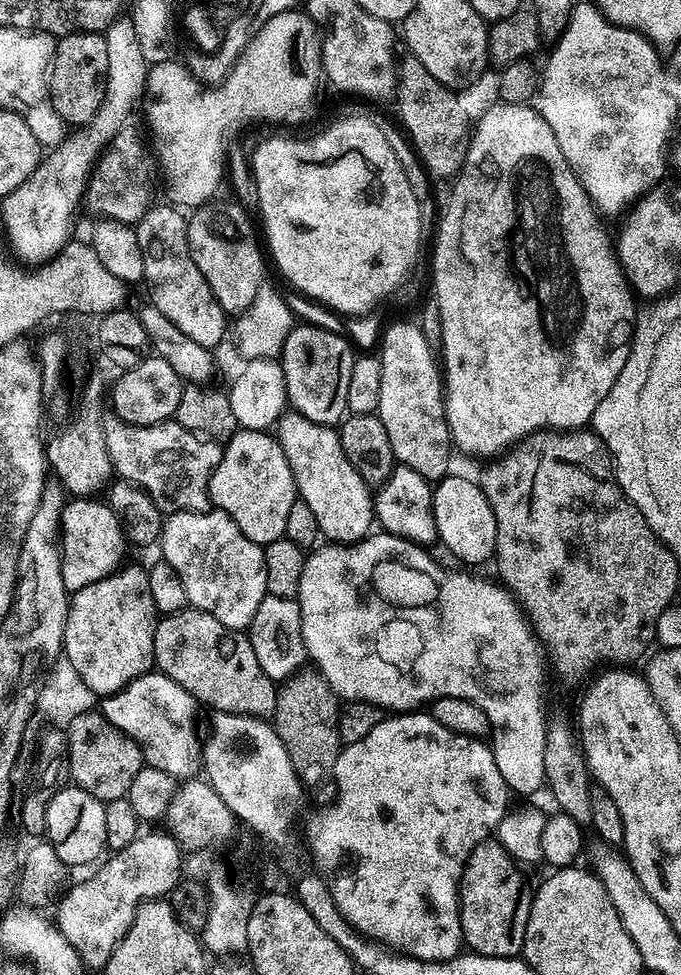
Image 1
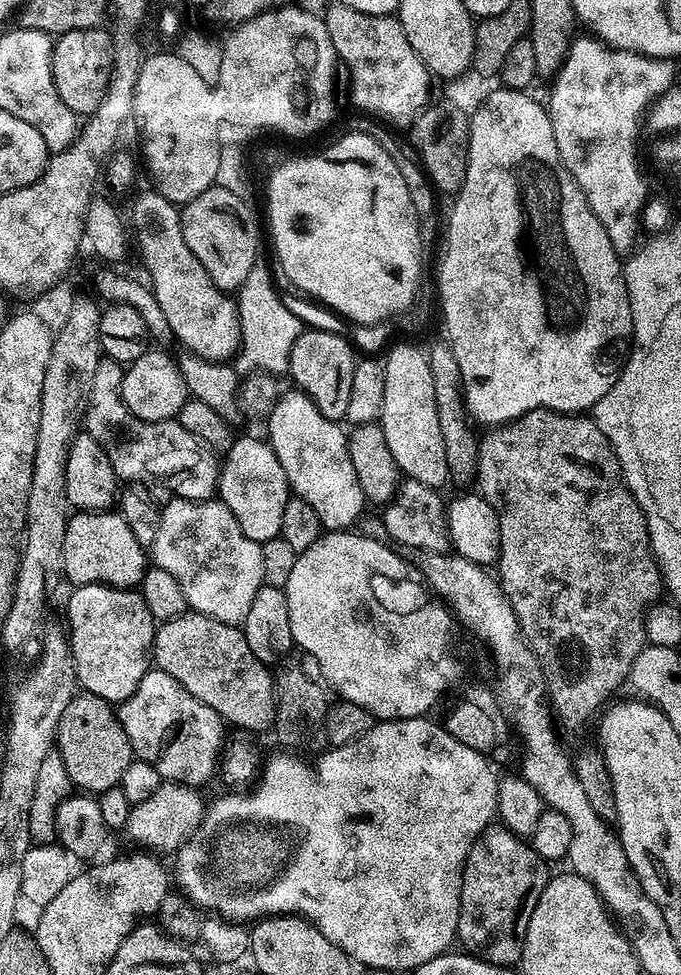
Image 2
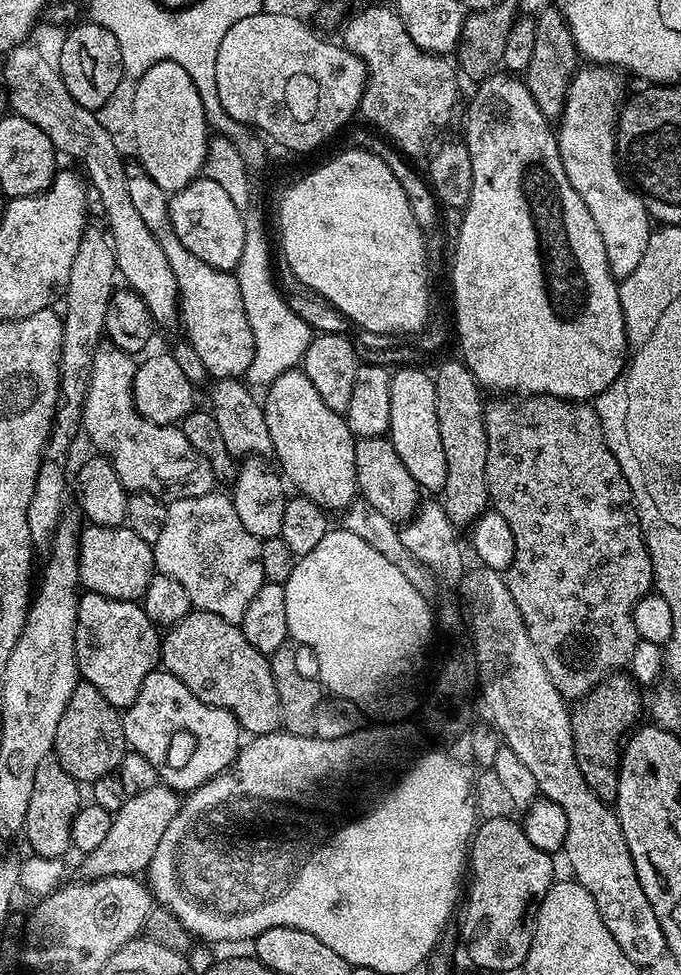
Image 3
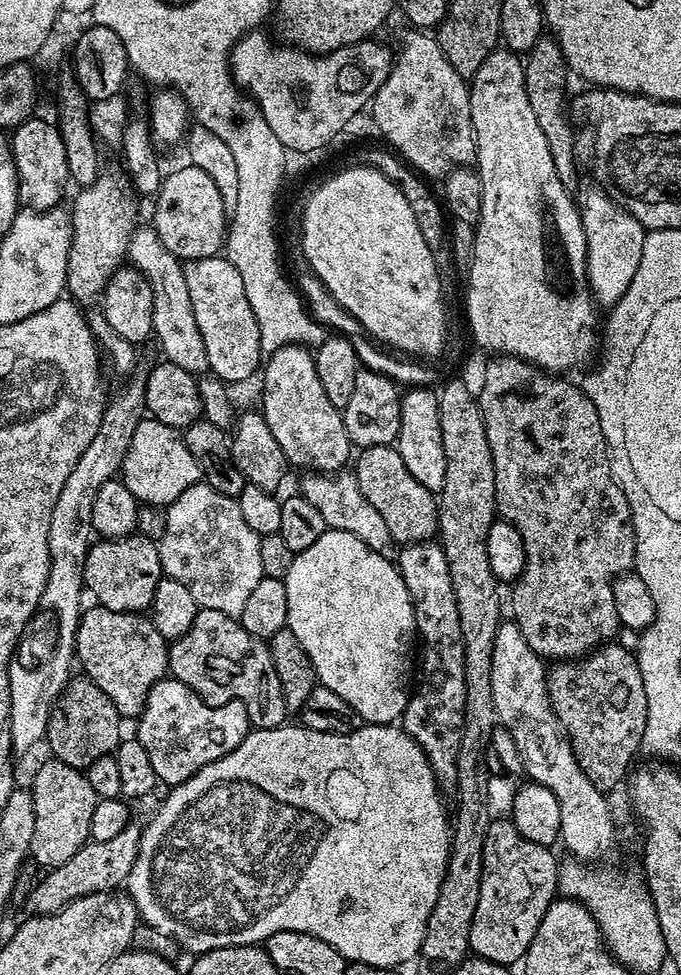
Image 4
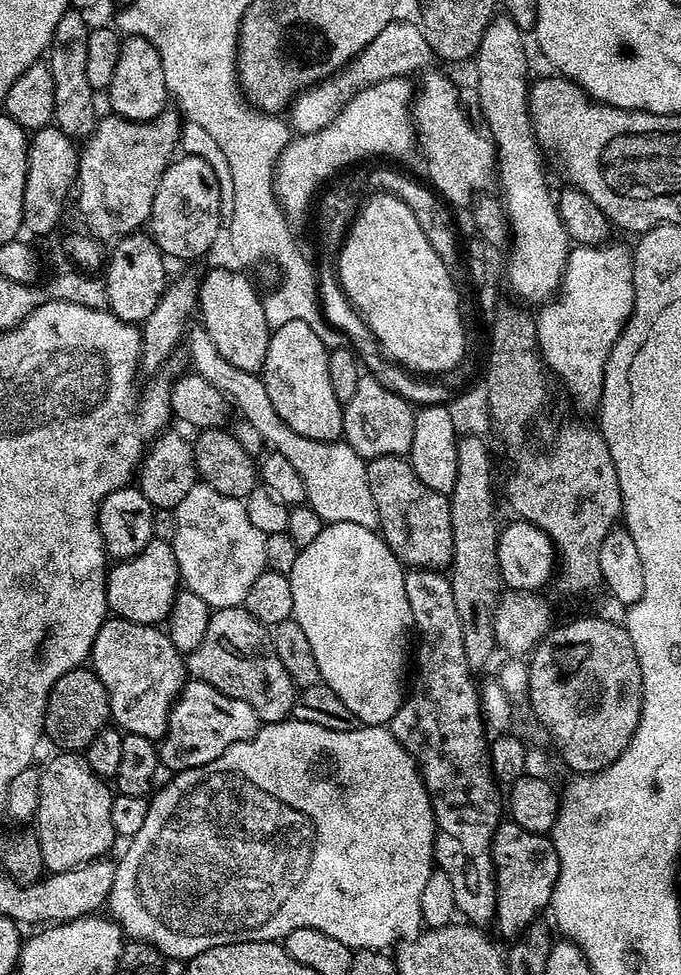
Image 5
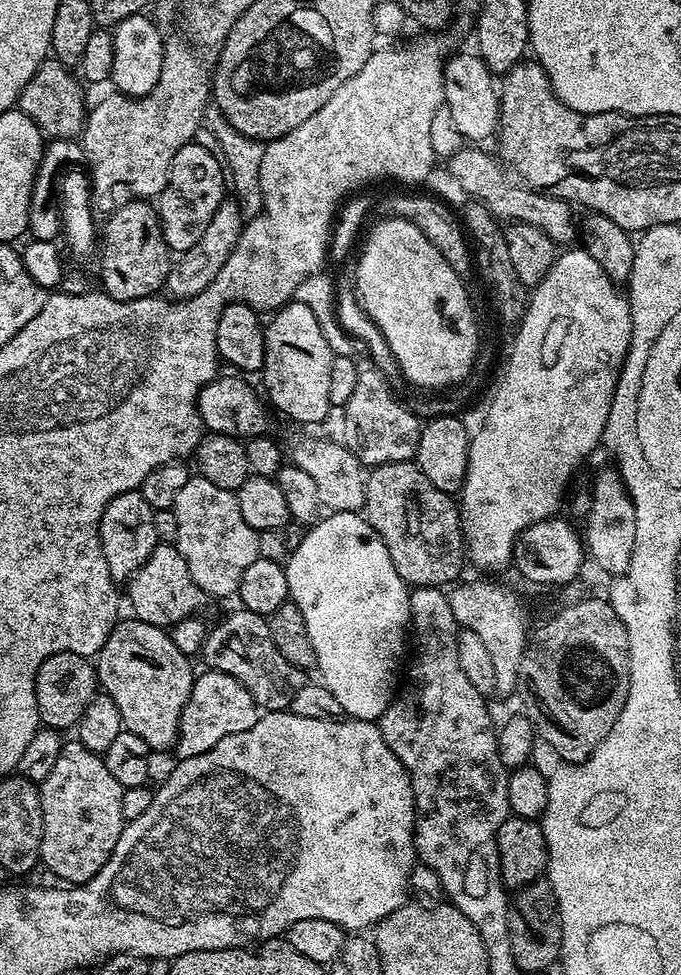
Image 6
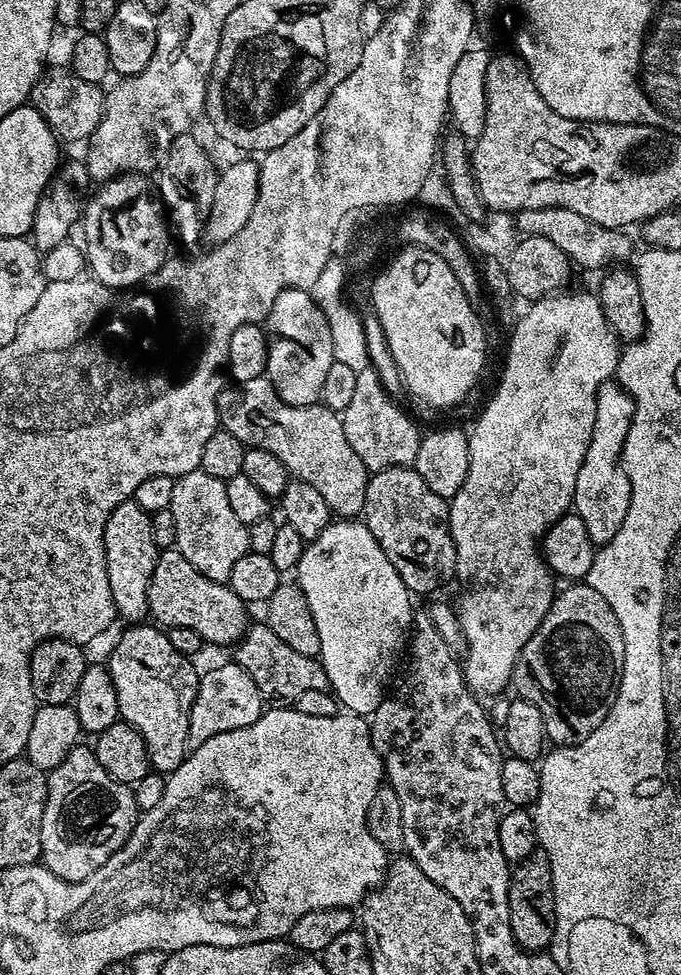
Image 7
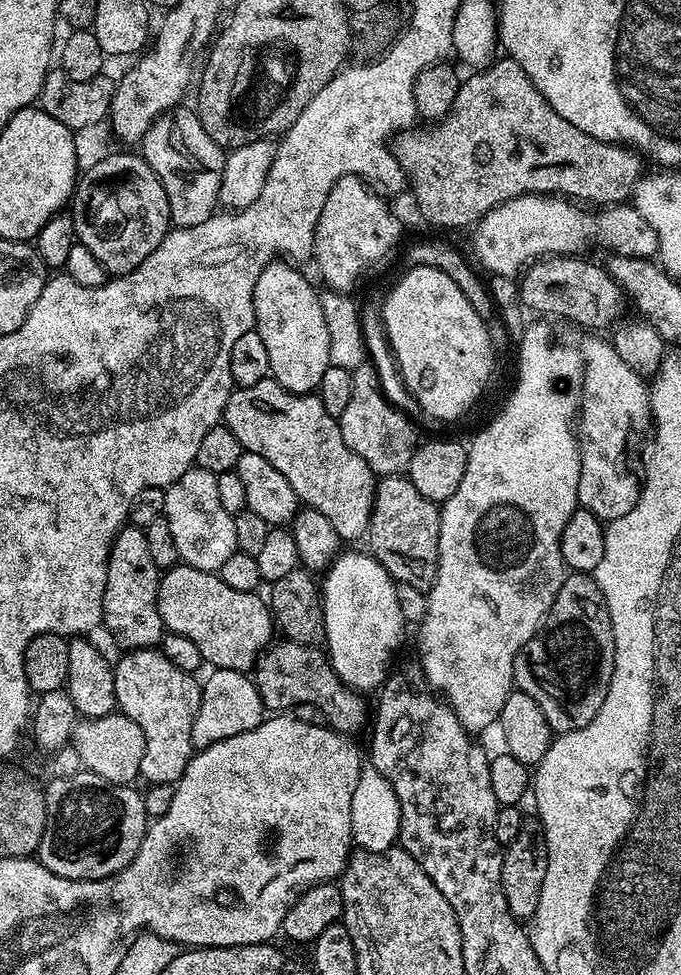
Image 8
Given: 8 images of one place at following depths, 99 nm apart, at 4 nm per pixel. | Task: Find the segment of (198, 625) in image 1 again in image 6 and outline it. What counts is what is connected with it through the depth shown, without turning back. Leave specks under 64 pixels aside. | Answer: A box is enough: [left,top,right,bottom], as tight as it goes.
[202,607,290,706]

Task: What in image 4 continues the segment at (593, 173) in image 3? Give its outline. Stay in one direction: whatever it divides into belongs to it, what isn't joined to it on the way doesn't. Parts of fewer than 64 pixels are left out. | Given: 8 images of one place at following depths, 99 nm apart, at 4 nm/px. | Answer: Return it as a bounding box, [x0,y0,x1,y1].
[578,186,646,306]

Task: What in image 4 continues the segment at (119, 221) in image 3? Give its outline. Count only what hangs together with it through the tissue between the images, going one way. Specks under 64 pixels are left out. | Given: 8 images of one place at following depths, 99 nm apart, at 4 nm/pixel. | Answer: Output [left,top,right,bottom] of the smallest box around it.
[128,227,209,374]

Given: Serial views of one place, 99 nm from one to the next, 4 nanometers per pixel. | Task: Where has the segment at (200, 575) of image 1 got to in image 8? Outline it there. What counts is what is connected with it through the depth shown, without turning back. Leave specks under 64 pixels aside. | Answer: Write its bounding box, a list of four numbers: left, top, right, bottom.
[162,466,238,573]

